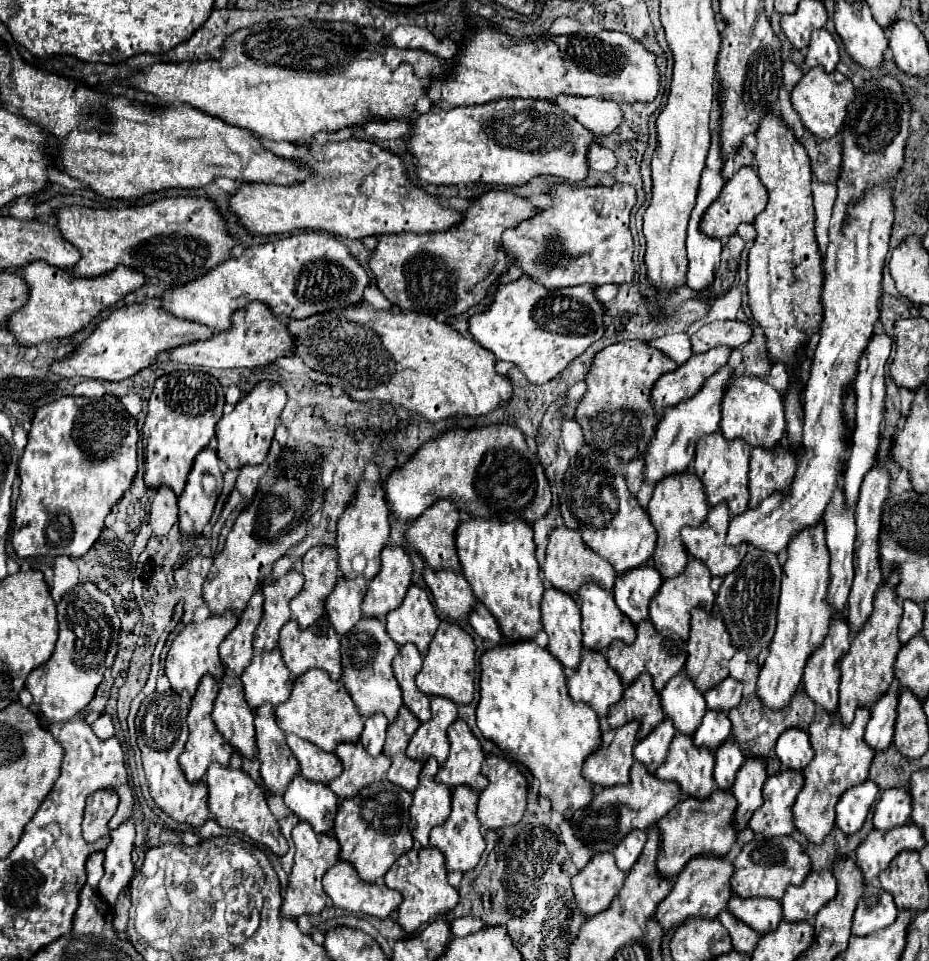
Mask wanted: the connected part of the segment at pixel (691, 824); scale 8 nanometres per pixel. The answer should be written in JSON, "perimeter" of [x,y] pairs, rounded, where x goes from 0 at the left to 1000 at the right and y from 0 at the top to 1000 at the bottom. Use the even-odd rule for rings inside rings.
{"perimeter":[[[767,823],[763,831],[750,834],[746,829],[735,831],[729,836],[724,844],[720,844],[709,856],[709,890],[707,890],[707,908],[714,915],[724,915],[742,894],[757,890],[757,888],[767,888],[772,892],[778,892],[785,888],[787,879],[791,877],[791,863],[787,861],[789,844],[791,844],[791,829],[785,823]]]}

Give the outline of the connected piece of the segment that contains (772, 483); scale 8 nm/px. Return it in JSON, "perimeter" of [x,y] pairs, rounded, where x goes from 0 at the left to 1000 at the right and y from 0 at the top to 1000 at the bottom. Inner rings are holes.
{"perimeter":[[[834,463],[832,467],[811,465],[808,469],[808,488],[806,488],[806,528],[815,528],[832,511],[843,511],[849,507],[858,480],[851,467]]]}

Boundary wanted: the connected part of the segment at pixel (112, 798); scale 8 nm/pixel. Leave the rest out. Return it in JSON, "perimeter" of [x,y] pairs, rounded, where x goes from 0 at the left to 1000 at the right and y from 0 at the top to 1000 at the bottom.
{"perimeter":[[[107,823],[94,831],[91,852],[89,852],[89,871],[100,877],[107,871],[115,869],[115,856],[126,842],[124,823]]]}

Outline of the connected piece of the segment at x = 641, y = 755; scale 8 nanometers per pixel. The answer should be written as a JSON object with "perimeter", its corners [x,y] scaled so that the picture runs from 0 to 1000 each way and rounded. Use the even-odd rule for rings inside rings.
{"perimeter":[[[716,746],[712,754],[707,754],[690,773],[684,775],[684,781],[681,781],[684,790],[692,794],[701,806],[705,806],[705,800],[709,800],[712,794],[716,794],[718,790],[724,767],[727,767],[724,752],[720,750],[720,746]]]}

